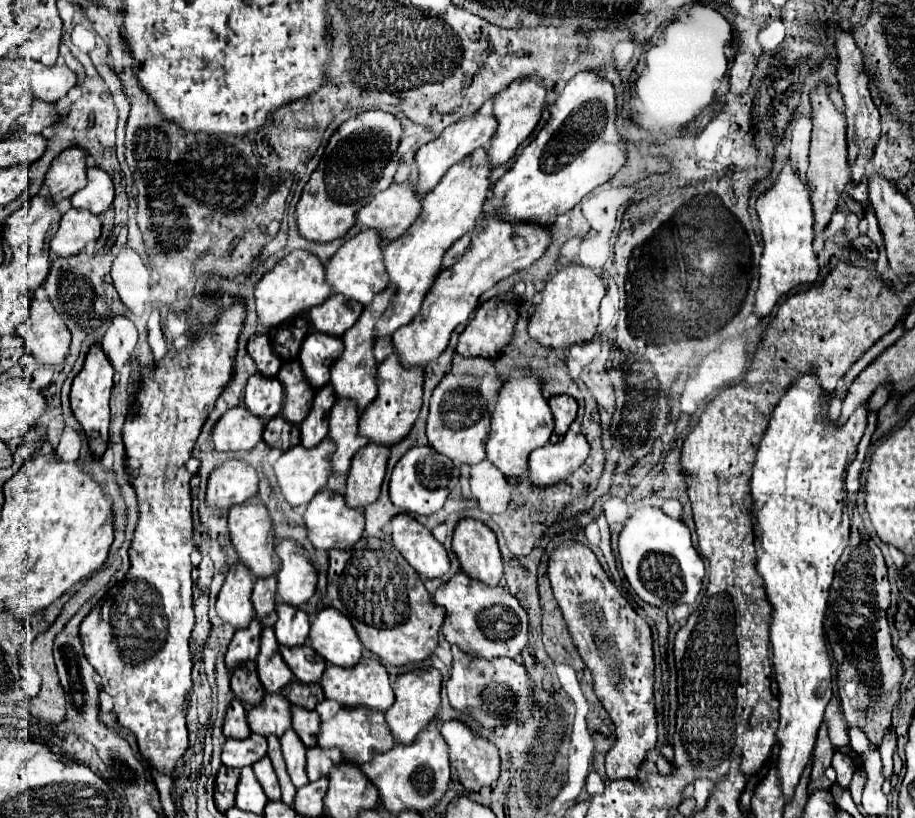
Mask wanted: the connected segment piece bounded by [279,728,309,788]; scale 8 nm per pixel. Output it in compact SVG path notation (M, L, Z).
M287 728L285 734L279 738L281 740L281 748L283 748L283 756L285 756L285 762L287 762L287 772L293 780L293 784L299 788L299 786L305 786L309 780L307 780L307 774L305 774L305 744L299 740L299 736L295 734L293 728Z

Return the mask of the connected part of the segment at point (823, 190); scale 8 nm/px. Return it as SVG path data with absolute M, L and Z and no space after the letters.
M819 82L815 92L811 94L811 106L813 106L813 132L811 132L807 184L809 184L809 194L811 194L809 198L813 206L813 220L815 220L813 228L815 228L815 236L819 236L839 206L839 198L845 192L845 186L849 182L849 168L847 168L845 118L833 106L825 82Z

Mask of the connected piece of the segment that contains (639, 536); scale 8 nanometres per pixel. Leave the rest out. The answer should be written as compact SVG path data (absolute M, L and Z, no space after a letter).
M647 506L633 512L619 536L619 556L631 588L643 602L655 608L671 608L697 600L705 576L703 558L691 544L689 528L659 508Z

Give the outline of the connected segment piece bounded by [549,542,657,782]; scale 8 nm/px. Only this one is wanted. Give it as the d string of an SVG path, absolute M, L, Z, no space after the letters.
M577 542L565 544L557 548L549 560L549 580L553 586L553 594L559 602L563 620L569 628L571 640L583 658L585 666L591 670L593 676L593 690L597 700L603 704L607 714L611 716L615 724L617 740L611 746L611 750L605 754L605 768L609 780L633 780L637 782L639 766L643 764L645 756L655 748L657 744L657 720L655 720L655 696L653 696L653 672L655 672L655 660L653 660L653 636L649 624L635 614L627 598L617 590L617 586L609 580L605 570L601 568L595 554Z

